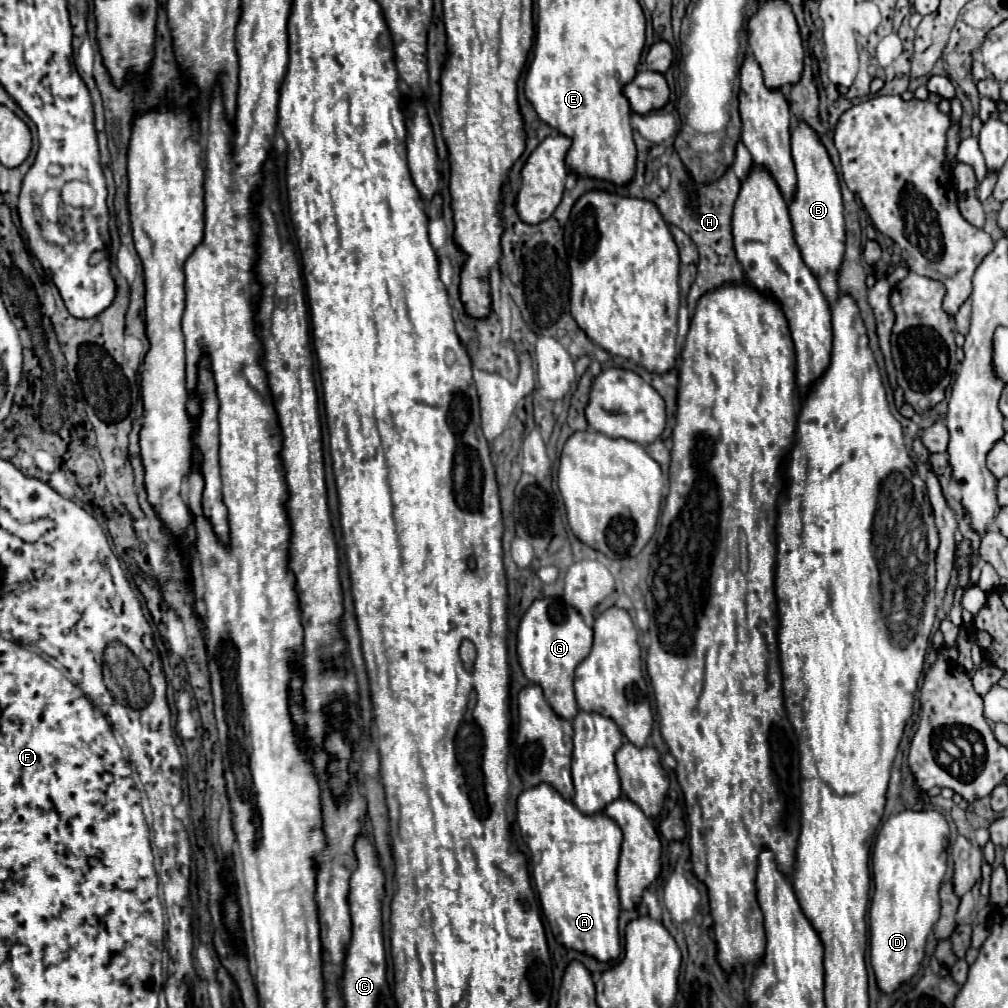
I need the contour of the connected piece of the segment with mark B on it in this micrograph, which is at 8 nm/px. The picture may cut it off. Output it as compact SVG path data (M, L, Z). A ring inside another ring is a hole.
M800 122L792 132L792 160L798 176L798 192L796 198L788 204L788 208L802 260L814 276L822 276L828 270L838 272L838 268L842 266L842 252L846 240L840 184L836 170L828 158L828 152L818 140L818 134L804 122Z

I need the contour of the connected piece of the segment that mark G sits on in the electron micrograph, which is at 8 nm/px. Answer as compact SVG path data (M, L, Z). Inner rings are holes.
M540 598L526 610L518 626L518 660L524 676L542 686L548 704L564 720L572 720L578 714L574 698L574 670L588 656L592 648L592 628L588 628L582 616L560 598Z

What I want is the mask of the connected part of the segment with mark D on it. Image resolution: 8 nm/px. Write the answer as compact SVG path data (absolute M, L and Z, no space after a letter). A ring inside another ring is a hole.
M904 810L896 816L890 816L882 830L878 832L872 856L874 870L874 896L870 904L870 964L876 976L880 992L892 994L904 982L918 974L924 960L926 940L940 916L940 898L938 890L946 874L946 848L948 848L948 824L944 816L936 810Z

